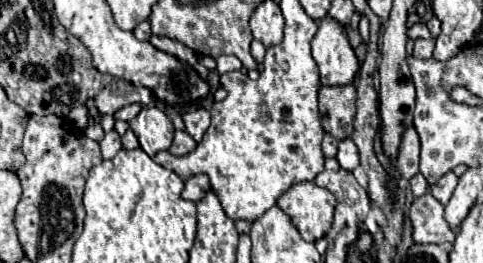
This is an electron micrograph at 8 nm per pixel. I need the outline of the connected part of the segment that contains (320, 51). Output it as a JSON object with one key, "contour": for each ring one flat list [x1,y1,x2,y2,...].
{"contour":[[331,16,319,20,319,30,311,40,311,54,319,66,323,86,351,84,359,70,345,28,337,20,331,20]]}

